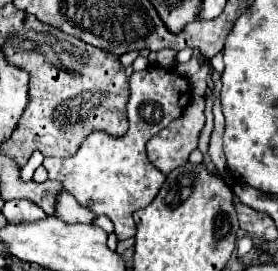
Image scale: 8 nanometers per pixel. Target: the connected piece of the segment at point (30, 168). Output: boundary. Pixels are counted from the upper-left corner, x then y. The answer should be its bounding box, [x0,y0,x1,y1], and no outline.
[19,153,43,181]

